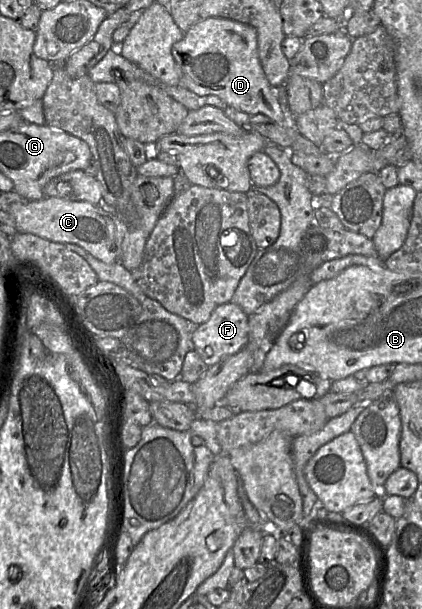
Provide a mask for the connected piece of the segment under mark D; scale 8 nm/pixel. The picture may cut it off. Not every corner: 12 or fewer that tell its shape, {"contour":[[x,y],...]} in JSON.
{"contour":[[229,18],[172,47],[180,85],[294,126],[262,68],[257,31]]}

